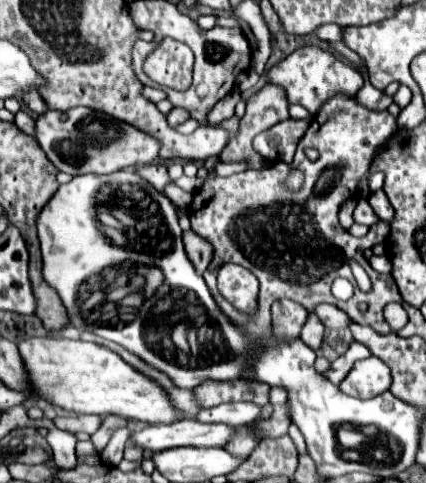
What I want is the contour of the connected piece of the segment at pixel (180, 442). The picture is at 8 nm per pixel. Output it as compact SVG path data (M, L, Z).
M185 419L185 421L175 421L169 425L145 425L143 429L135 431L131 435L133 445L143 447L147 451L165 451L165 449L173 449L173 447L223 447L231 435L233 435L233 427L229 425L203 425L195 419Z

